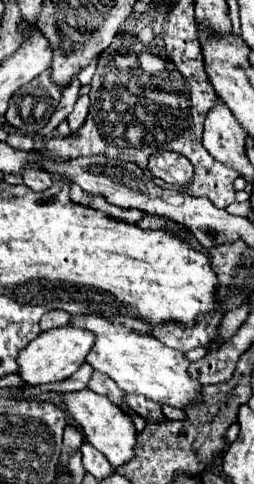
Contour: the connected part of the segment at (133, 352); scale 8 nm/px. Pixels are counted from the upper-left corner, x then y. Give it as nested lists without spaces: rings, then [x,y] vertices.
[[[87,316],[79,320],[71,320],[71,326],[79,326],[85,330],[91,330],[97,334],[95,346],[87,356],[87,362],[97,370],[107,374],[111,380],[117,382],[119,388],[133,394],[143,394],[161,406],[173,406],[179,410],[187,410],[201,400],[203,384],[191,378],[187,372],[191,362],[185,358],[183,352],[177,352],[173,348],[167,348],[161,340],[145,334],[137,334],[133,330],[127,330],[123,326],[115,326],[103,318]]]

